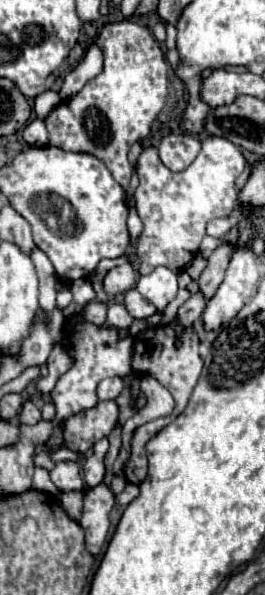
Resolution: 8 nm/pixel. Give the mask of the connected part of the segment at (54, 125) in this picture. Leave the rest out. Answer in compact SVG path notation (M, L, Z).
M131 20L105 24L95 44L103 50L105 68L75 96L61 102L45 116L49 146L95 156L109 168L113 178L127 188L131 180L127 152L137 140L149 134L153 120L167 100L167 62L151 30Z

